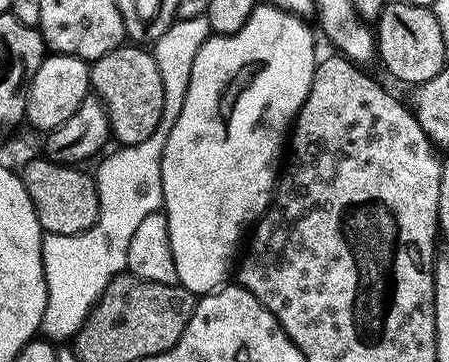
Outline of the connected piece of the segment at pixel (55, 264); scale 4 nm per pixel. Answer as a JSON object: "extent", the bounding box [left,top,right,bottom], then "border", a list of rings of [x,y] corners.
{"extent":[41,16,213,345],"border":[[[207,16],[197,19],[178,20],[161,39],[154,42],[152,53],[155,57],[159,73],[163,76],[164,85],[164,109],[160,119],[159,129],[156,133],[135,147],[121,147],[120,150],[111,154],[95,170],[97,180],[97,192],[100,195],[100,217],[90,230],[79,235],[48,235],[42,240],[41,255],[44,259],[45,280],[48,285],[48,307],[42,323],[42,336],[55,345],[74,339],[85,327],[86,321],[92,315],[93,308],[100,302],[102,296],[108,291],[113,280],[120,278],[127,270],[129,263],[130,243],[143,225],[147,217],[158,214],[165,205],[163,193],[162,159],[166,151],[167,141],[170,140],[171,130],[175,122],[182,115],[183,101],[187,89],[190,87],[191,72],[194,68],[199,49],[213,37],[212,27]]]}

